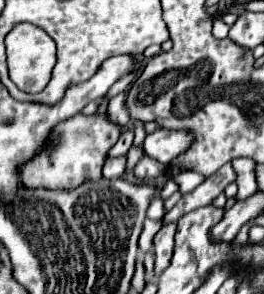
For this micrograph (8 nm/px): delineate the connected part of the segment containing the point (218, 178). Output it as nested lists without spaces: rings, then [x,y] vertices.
[[[228,162],[228,164],[222,166],[218,172],[207,177],[200,186],[196,186],[192,192],[184,194],[184,196],[180,198],[180,202],[178,202],[170,212],[166,212],[166,216],[164,216],[162,222],[164,222],[164,224],[166,224],[166,222],[178,222],[178,220],[182,218],[182,214],[188,214],[190,210],[196,210],[196,208],[200,208],[200,206],[210,204],[210,202],[212,202],[218,194],[222,194],[224,188],[226,188],[230,182],[234,182],[234,180],[236,180],[234,168],[232,168],[232,164]]]

